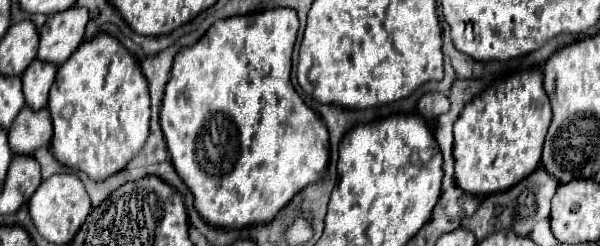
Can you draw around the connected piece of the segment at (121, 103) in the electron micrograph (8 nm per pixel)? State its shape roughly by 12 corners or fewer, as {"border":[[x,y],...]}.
{"border":[[111,35],[49,95],[51,151],[103,181],[149,133],[149,89]]}

